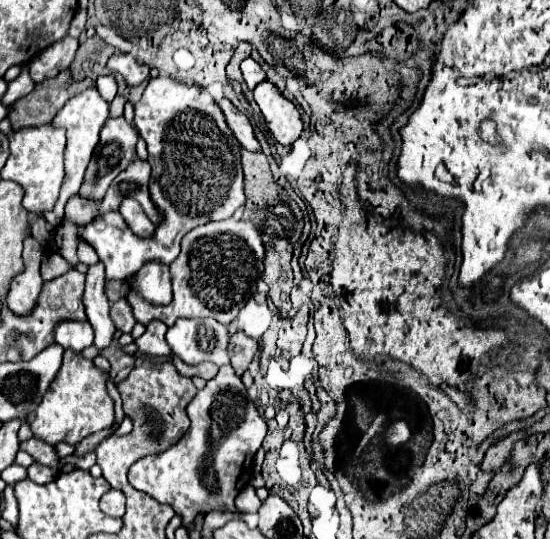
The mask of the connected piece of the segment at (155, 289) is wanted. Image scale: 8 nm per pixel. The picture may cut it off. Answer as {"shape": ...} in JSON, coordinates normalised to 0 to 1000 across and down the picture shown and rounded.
{"shape":[[[269,486],[240,519],[240,538],[276,568],[305,568],[313,560],[307,492]]]}

